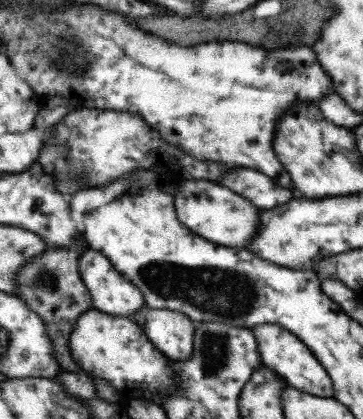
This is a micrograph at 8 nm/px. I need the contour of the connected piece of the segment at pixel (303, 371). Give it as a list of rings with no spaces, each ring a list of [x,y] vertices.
[[[259,324],[253,330],[265,367],[278,373],[290,383],[290,386],[295,386],[295,389],[312,396],[335,397],[334,383],[327,368],[294,332],[283,328],[280,324]]]

